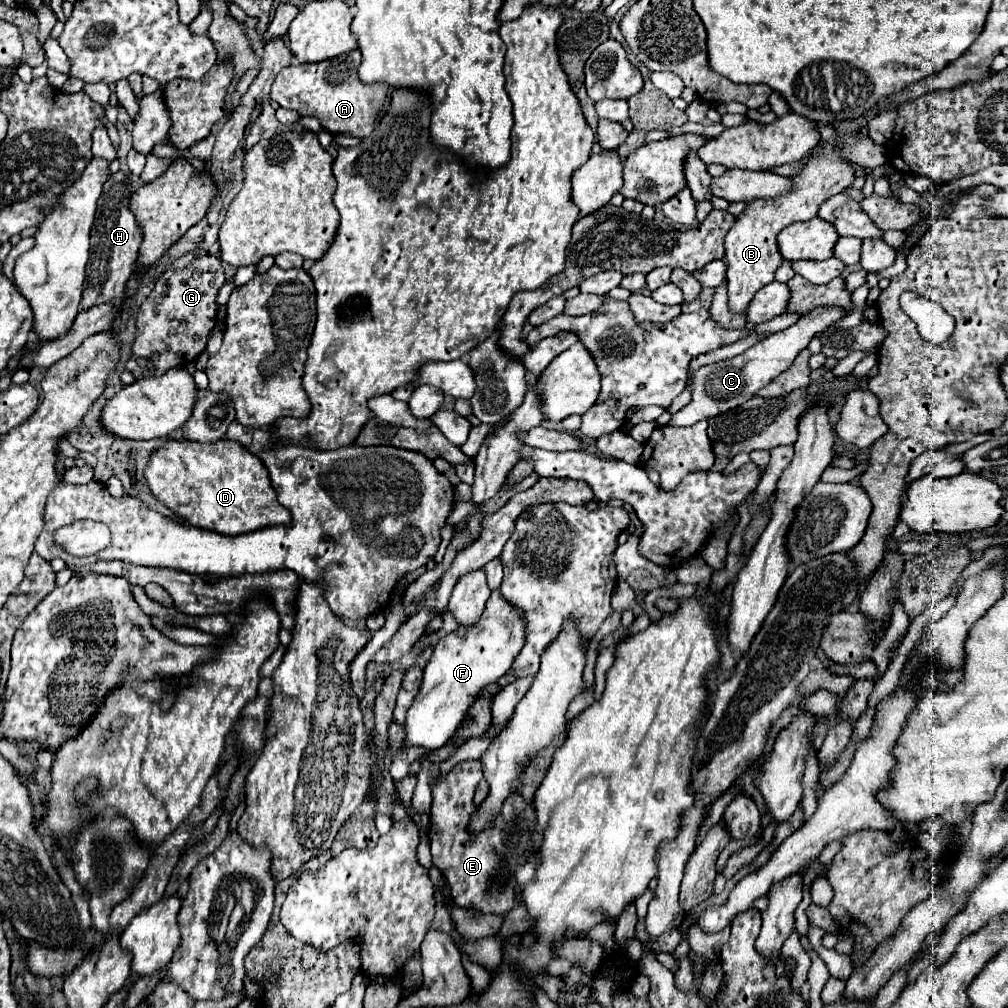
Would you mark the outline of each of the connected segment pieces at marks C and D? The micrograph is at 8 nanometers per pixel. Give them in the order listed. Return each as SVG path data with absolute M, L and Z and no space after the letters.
M814 309L812 313L800 317L798 323L794 323L792 327L784 329L784 331L778 331L774 335L770 335L768 339L760 341L758 345L754 345L752 349L744 351L742 355L734 357L734 359L726 359L726 361L720 361L720 363L712 363L712 365L706 365L702 367L694 379L692 379L692 385L694 385L694 397L692 401L682 407L678 413L672 415L672 419L668 421L668 425L680 425L680 427L688 427L688 425L694 425L696 421L700 419L710 419L710 417L716 417L728 409L734 409L736 405L742 405L744 401L752 399L752 395L764 387L768 381L772 381L776 375L780 375L786 367L792 365L794 357L804 349L808 347L808 341L824 331L826 327L830 327L832 323L838 323L840 319L844 319L848 313L844 313L844 309Z
M168 439L160 449L152 451L144 477L158 501L200 529L240 535L268 525L290 525L290 511L278 503L264 463L238 441L194 443Z

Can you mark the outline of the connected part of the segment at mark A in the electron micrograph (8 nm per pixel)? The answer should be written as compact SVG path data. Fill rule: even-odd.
M352 51L322 63L312 65L288 65L284 67L272 83L272 101L284 109L292 109L298 115L316 117L326 131L348 133L352 137L368 137L374 129L374 119L378 109L386 101L386 85L364 85L358 79L360 51Z

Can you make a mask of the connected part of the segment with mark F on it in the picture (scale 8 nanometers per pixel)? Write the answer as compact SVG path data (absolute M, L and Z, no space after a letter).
M492 591L476 625L458 627L438 641L424 667L422 687L406 713L402 751L410 747L440 749L454 735L464 711L472 705L474 695L488 683L494 683L496 677L500 679L520 653L524 645L524 623L518 619L518 613L502 599L500 591Z

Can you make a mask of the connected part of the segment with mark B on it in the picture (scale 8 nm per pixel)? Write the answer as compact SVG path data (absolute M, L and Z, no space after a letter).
M820 141L814 153L810 153L806 167L800 175L794 175L794 191L788 195L780 195L774 199L756 199L750 201L746 211L738 215L734 227L726 235L726 263L728 263L728 309L734 315L746 315L748 305L760 285L768 285L774 281L776 269L782 265L782 255L778 251L778 233L796 223L796 221L808 221L818 215L820 205L838 193L842 193L846 187L850 187L855 177L853 163L844 161L832 143Z

